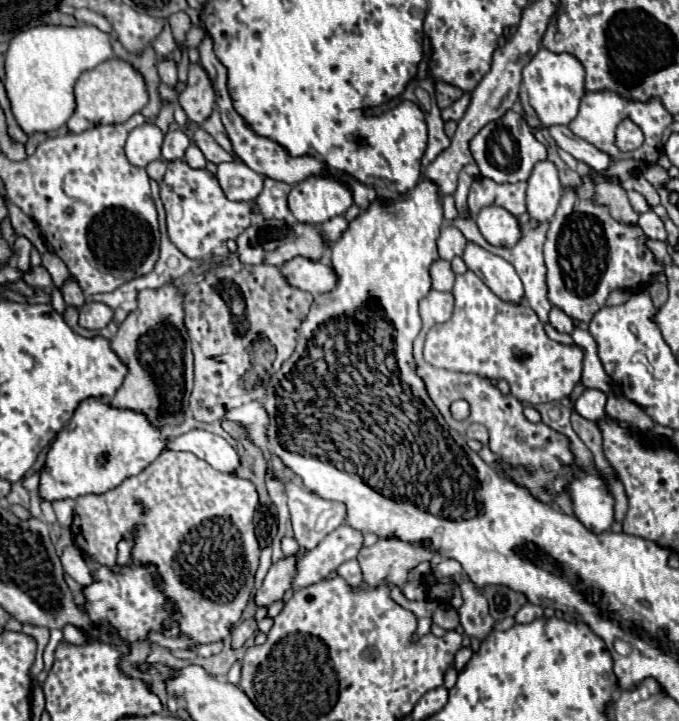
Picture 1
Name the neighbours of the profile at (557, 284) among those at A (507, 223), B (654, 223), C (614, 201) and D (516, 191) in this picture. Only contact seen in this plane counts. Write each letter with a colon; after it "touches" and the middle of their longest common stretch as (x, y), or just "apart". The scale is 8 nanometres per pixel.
A: apart
B: touches (642, 230)
C: touches (608, 206)
D: apart

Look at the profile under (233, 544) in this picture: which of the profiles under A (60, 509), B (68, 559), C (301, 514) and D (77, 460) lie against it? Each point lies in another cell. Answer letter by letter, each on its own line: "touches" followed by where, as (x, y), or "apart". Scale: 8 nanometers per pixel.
A: touches (73, 513)
B: touches (78, 549)
C: apart
D: touches (123, 481)

